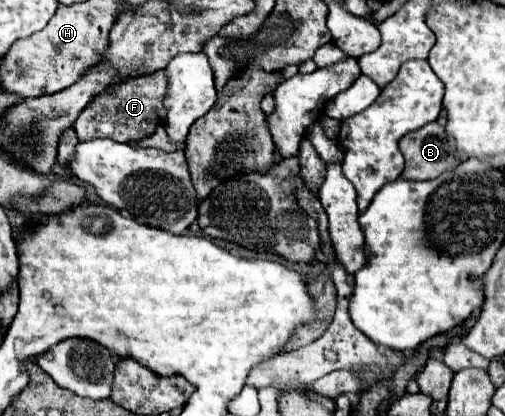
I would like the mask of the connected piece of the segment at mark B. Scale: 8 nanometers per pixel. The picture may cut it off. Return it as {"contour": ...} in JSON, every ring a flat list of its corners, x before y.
{"contour":[[437,122,405,134,399,142,399,150,405,156,403,180,429,180,437,178,445,170,457,166,453,138,445,134,445,128]]}

